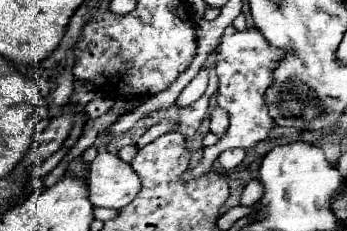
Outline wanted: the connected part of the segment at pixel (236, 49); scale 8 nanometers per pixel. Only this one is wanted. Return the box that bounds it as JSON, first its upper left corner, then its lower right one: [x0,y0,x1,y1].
[182,27,284,181]

